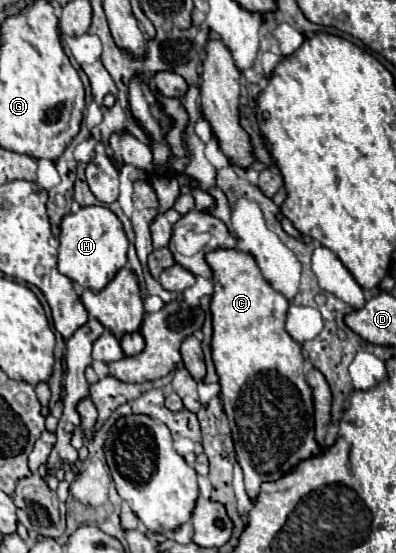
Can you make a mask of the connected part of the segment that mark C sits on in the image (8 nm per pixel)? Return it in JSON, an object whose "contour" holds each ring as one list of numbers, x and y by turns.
{"contour":[[214,250,206,254,206,262,212,268,214,294,210,302,212,310,212,360,222,386,224,412,232,426,232,440,236,448,236,460,244,472,246,494,256,500,264,482,276,482,290,472,298,462,318,456,322,452,314,438,314,404,312,388,304,376,302,346,290,338,284,328,290,302,276,292,268,280,264,280,256,260,238,250]]}

